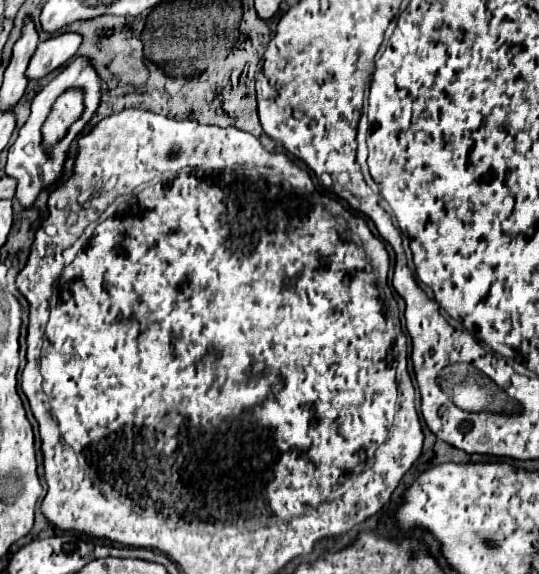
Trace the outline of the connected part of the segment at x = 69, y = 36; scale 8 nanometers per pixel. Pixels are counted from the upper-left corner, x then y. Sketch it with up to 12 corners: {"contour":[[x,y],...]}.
{"contour":[[63,32],[41,42],[27,78],[43,78],[77,54],[81,36]]}

